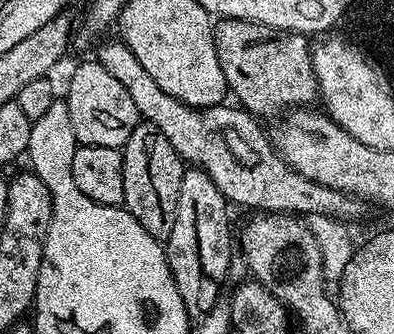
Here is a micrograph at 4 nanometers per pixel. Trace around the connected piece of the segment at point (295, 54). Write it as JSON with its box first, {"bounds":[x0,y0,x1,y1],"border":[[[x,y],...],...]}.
{"bounds":[214,17,317,119],"border":[[[222,17],[214,25],[214,51],[218,51],[218,63],[222,63],[231,96],[236,96],[235,100],[257,119],[276,119],[317,100],[312,45],[305,34]]]}

